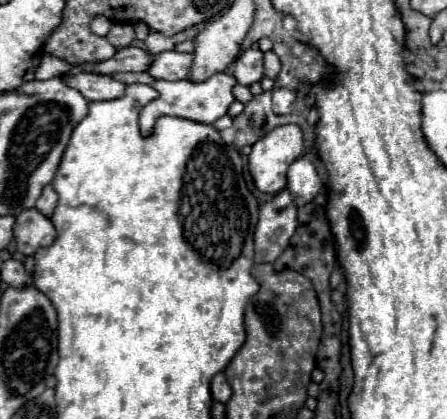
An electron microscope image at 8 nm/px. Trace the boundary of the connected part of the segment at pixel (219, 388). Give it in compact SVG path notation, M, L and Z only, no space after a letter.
M217 373L213 377L213 381L211 381L211 395L213 395L215 401L221 401L221 403L229 401L231 387L229 387L229 383L227 383L227 379L225 379L223 373Z

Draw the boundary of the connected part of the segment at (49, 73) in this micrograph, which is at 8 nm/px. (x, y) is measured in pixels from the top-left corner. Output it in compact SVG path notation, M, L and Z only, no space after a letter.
M45 53L41 57L41 63L35 71L35 79L51 79L51 77L59 77L65 73L65 69L71 69L73 65L67 61L61 61L59 57L53 57L51 53Z

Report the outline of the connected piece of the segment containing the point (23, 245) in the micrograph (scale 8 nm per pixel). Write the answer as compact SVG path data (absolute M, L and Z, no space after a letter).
M35 207L23 209L15 223L17 251L23 255L33 255L39 247L49 247L55 241L55 227L49 217L39 213Z

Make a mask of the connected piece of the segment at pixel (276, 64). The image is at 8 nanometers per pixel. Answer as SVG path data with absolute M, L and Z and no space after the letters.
M267 51L265 53L265 77L269 79L275 79L281 71L281 61L279 57L273 53L273 51Z

